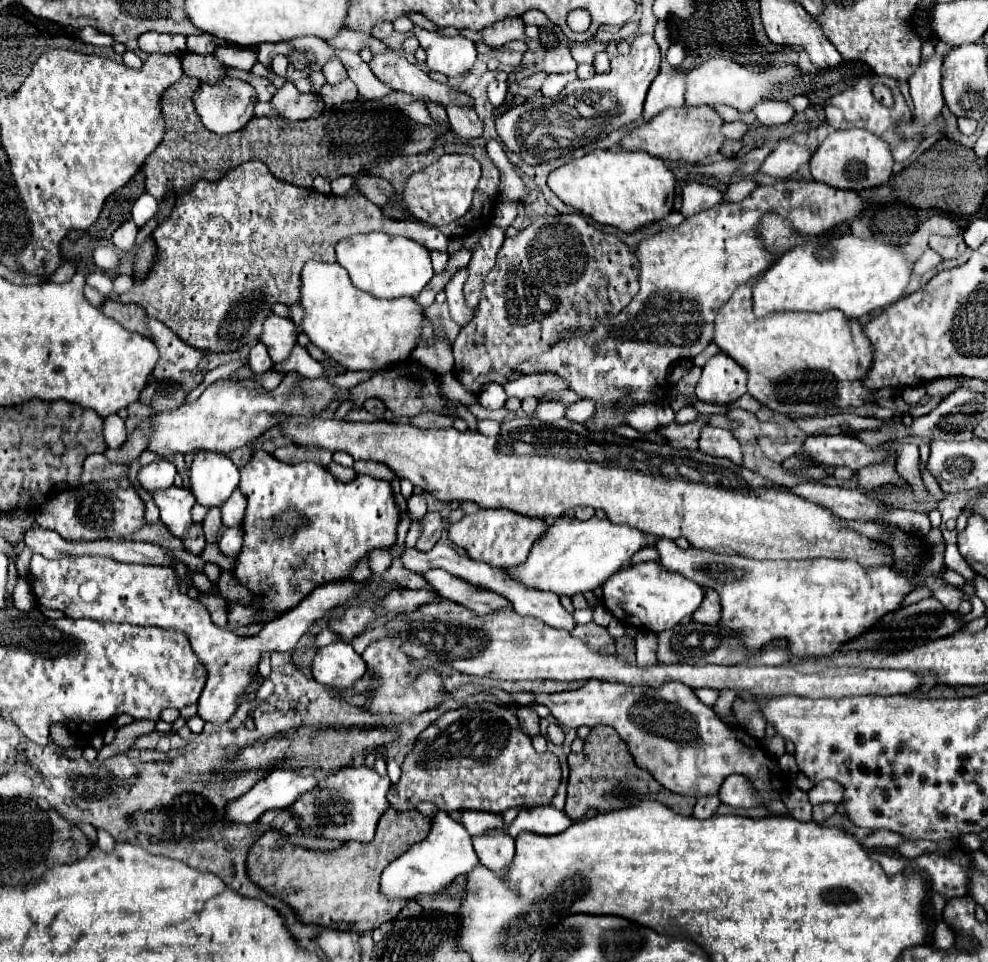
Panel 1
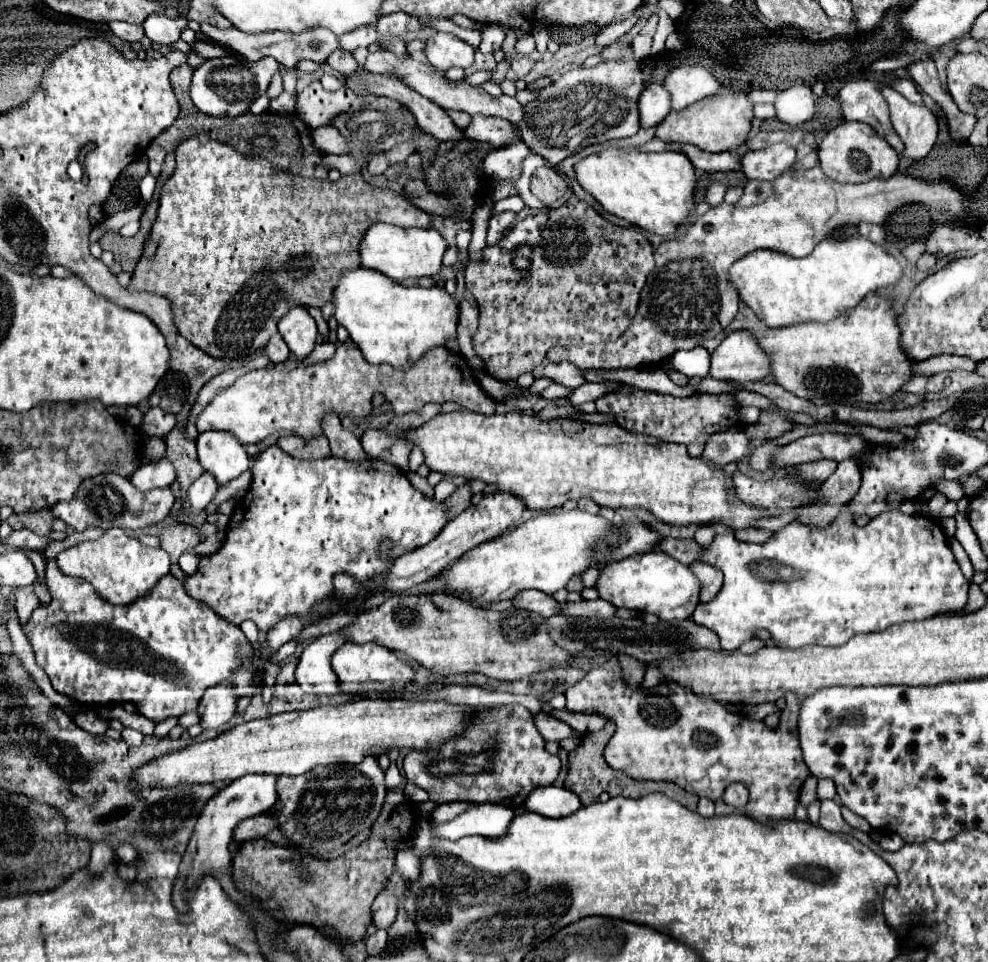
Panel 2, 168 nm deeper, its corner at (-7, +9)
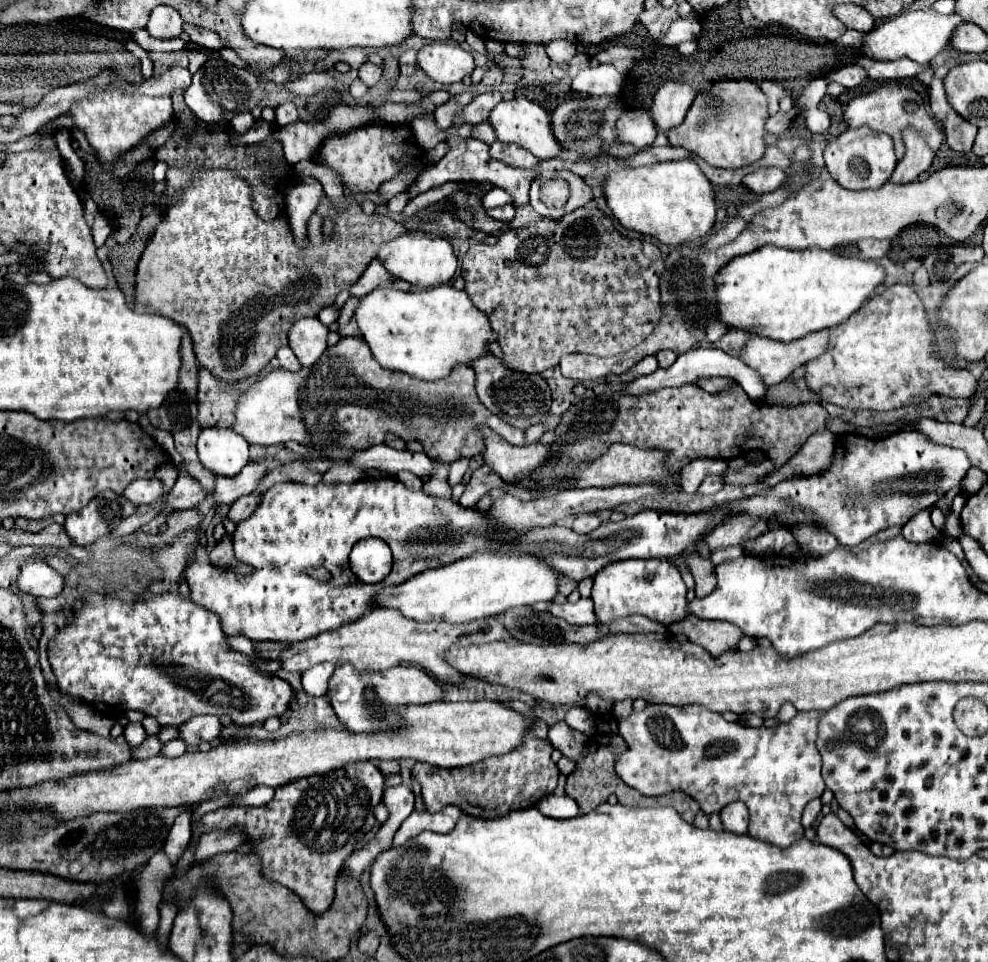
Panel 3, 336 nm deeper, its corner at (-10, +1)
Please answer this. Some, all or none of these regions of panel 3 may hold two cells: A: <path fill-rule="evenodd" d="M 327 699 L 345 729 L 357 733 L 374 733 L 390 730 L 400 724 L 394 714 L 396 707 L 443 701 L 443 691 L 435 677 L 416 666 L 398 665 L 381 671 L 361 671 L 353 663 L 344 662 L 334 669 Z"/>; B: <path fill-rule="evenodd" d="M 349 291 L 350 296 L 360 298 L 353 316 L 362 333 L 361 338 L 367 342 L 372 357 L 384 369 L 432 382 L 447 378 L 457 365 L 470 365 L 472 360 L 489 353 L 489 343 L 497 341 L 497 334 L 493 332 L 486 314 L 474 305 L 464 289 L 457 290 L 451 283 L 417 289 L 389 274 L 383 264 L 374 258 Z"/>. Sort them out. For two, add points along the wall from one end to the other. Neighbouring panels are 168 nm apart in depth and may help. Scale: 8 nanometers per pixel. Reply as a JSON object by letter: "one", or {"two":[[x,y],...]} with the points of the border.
{"A":"one","B":{"two":[[414,288],[404,291],[394,287],[375,287],[360,298]]}}

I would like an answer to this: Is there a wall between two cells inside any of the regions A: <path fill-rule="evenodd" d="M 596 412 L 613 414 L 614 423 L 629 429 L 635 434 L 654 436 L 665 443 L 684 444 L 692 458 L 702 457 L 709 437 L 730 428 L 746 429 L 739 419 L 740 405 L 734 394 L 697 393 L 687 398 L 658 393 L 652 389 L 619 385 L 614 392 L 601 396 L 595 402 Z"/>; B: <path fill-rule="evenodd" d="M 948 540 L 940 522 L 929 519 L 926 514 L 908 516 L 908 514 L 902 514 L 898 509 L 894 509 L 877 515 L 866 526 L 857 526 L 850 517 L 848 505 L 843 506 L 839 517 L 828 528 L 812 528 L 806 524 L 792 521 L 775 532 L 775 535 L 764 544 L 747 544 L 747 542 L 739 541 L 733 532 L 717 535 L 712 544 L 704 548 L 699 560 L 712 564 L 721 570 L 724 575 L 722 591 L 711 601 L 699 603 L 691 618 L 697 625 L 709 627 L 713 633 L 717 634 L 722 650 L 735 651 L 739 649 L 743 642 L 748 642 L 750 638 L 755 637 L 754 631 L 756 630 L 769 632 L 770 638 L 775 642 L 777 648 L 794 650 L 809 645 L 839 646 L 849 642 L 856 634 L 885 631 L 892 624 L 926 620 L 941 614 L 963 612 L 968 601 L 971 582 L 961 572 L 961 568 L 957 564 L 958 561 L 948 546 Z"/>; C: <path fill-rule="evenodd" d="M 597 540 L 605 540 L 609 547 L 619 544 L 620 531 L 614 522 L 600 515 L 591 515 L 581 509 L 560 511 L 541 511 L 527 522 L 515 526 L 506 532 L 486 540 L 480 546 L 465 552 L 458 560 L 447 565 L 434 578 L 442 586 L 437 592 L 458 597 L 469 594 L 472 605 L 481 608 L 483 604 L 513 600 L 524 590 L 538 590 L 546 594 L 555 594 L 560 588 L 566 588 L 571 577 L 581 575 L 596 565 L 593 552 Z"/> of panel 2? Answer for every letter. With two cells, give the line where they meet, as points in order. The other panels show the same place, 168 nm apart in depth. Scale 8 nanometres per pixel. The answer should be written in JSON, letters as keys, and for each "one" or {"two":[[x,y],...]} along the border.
{"A":"one","B":"one","C":"one"}

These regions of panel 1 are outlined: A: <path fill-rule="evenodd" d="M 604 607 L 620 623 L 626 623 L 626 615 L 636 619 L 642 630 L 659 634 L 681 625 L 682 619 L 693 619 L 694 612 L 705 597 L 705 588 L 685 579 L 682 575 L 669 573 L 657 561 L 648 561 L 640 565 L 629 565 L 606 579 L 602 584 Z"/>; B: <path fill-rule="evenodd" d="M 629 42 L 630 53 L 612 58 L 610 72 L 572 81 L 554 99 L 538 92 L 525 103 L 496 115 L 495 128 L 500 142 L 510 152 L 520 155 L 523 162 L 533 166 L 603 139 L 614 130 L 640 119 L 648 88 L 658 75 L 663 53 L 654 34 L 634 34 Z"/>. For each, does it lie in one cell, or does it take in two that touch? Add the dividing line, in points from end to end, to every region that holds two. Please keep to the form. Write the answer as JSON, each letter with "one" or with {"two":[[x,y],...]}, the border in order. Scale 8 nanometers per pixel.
{"A":"one","B":"one"}

